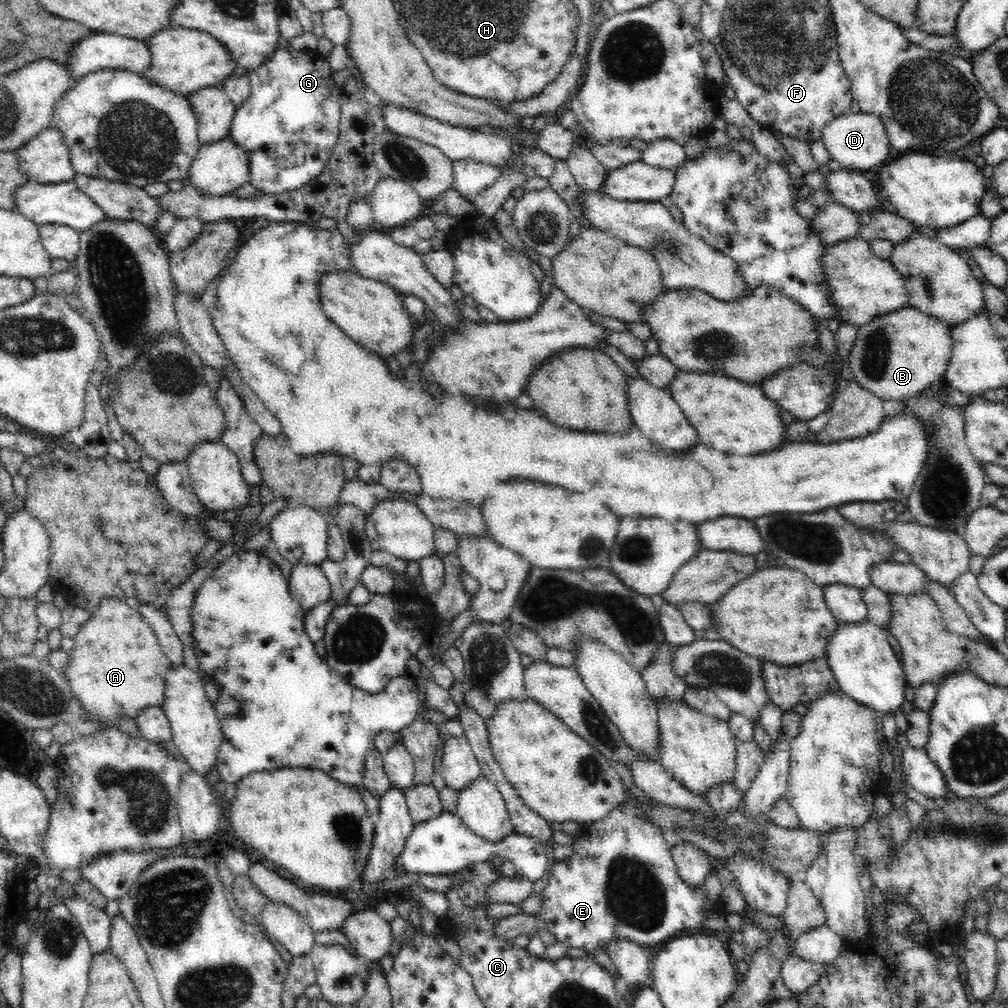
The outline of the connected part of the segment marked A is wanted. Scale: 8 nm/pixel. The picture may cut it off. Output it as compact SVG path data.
M102 598L98 610L80 627L74 640L70 664L68 668L61 670L61 674L68 679L69 690L79 700L89 718L101 724L110 724L112 720L118 720L122 716L135 718L145 708L161 707L164 704L165 676L172 662L161 649L147 620L138 610L130 608L125 600Z

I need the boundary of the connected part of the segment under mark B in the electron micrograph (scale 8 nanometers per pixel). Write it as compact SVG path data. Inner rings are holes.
M906 306L876 318L859 326L856 340L847 356L850 374L864 390L873 392L883 401L902 400L915 397L924 389L938 384L944 379L949 358L952 356L952 335L954 326L948 326L943 320L926 316L917 308Z

